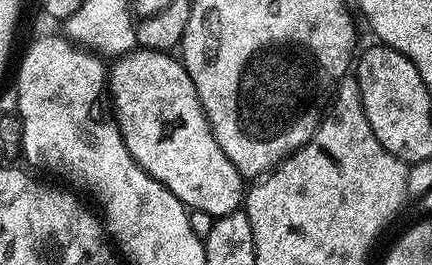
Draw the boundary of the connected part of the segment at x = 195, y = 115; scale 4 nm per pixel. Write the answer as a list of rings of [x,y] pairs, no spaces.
[[[138,47],[116,58],[108,74],[117,125],[135,163],[190,210],[210,213],[213,219],[238,212],[243,205],[243,178],[223,155],[199,103],[195,83],[180,60]]]

